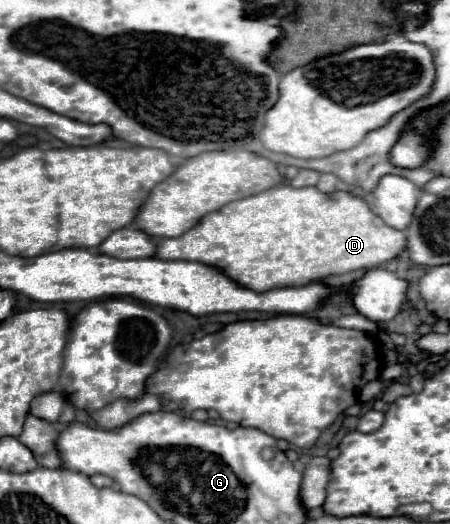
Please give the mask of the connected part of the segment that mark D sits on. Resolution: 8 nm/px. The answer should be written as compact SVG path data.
M280 184L256 196L248 196L226 204L218 212L204 216L200 224L196 224L192 230L188 230L178 238L160 240L160 256L156 258L194 260L220 266L238 284L264 292L278 286L302 286L312 280L322 280L352 270L378 268L384 266L386 262L396 260L404 248L406 248L404 232L386 226L382 218L376 216L360 196L354 196L344 190L324 194L314 186L292 188Z

